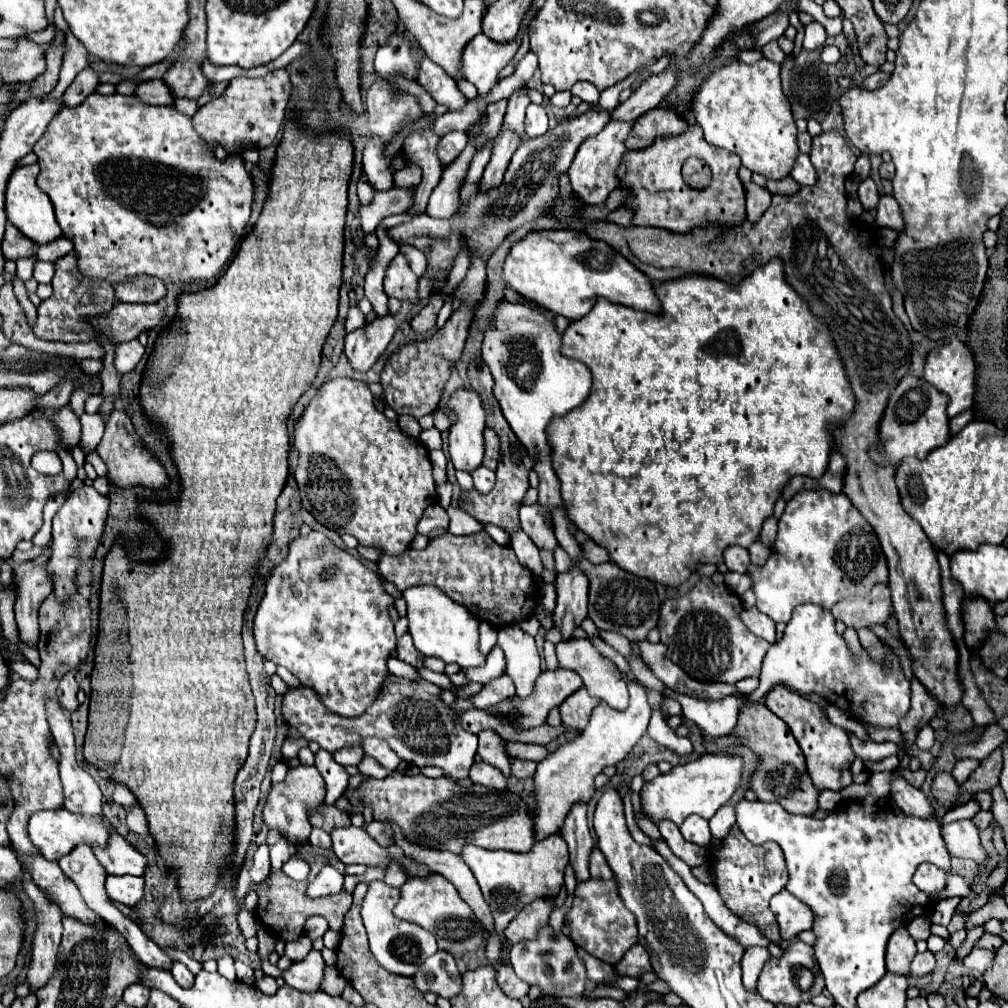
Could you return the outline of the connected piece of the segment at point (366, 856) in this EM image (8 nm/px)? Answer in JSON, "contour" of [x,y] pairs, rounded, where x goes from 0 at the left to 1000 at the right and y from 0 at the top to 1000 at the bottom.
{"contour":[[[345,819],[345,821],[337,821],[337,823],[329,823],[327,829],[329,829],[329,843],[341,857],[363,857],[363,859],[383,861],[385,855],[393,853],[401,859],[401,863],[409,871],[427,869],[427,865],[421,859],[417,859],[411,853],[407,853],[405,849],[401,849],[397,845],[397,841],[393,841],[393,839],[385,839],[385,841],[375,839],[361,825],[361,821]]]}

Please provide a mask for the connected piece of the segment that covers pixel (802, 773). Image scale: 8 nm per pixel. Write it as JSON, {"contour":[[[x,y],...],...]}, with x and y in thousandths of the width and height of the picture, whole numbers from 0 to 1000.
{"contour":[[[756,696],[740,698],[734,704],[732,720],[726,728],[736,730],[740,734],[740,740],[756,750],[752,764],[746,772],[746,784],[756,796],[770,796],[786,808],[808,808],[812,804],[813,786],[808,782],[806,772],[802,770],[798,748],[784,722],[772,710],[768,710]]]}

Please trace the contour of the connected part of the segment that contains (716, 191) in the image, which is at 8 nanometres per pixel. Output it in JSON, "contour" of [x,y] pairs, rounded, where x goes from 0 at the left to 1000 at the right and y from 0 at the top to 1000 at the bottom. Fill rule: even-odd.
{"contour":[[[687,123],[679,133],[667,137],[651,137],[645,147],[627,149],[621,153],[617,165],[613,167],[615,183],[627,188],[621,204],[631,206],[629,222],[631,224],[649,224],[661,226],[667,230],[683,230],[688,224],[700,224],[704,220],[714,222],[732,222],[738,218],[740,202],[738,202],[738,185],[732,177],[734,157],[720,149],[712,149],[702,143],[696,135],[692,123]],[[683,157],[698,159],[706,169],[704,185],[696,188],[688,188],[679,183],[675,169]]]}

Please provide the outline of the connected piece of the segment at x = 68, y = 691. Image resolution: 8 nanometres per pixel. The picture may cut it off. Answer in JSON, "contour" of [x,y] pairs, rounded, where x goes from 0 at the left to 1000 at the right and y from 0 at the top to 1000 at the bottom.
{"contour":[[[67,665],[63,667],[63,671],[60,673],[60,679],[58,679],[58,692],[60,692],[60,698],[67,704],[67,706],[73,706],[77,702],[77,694],[75,694],[75,687],[77,687],[77,675],[75,675],[75,665]]]}

